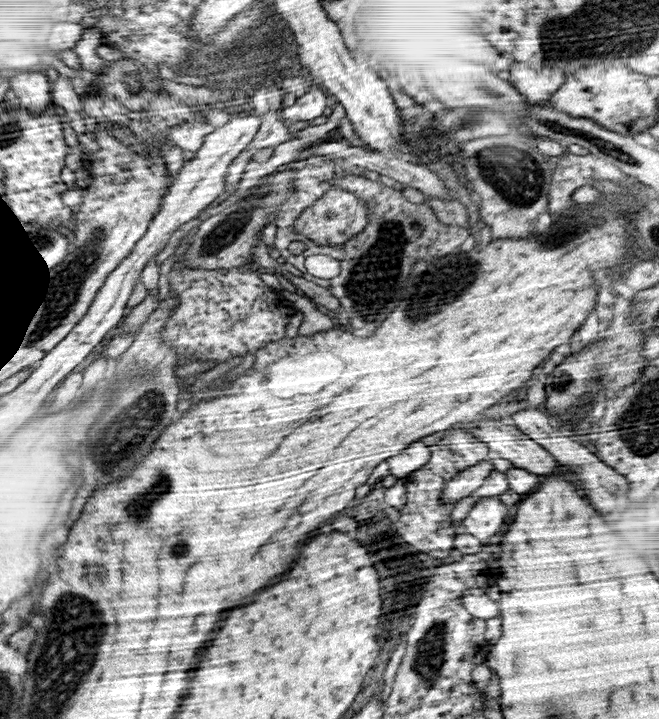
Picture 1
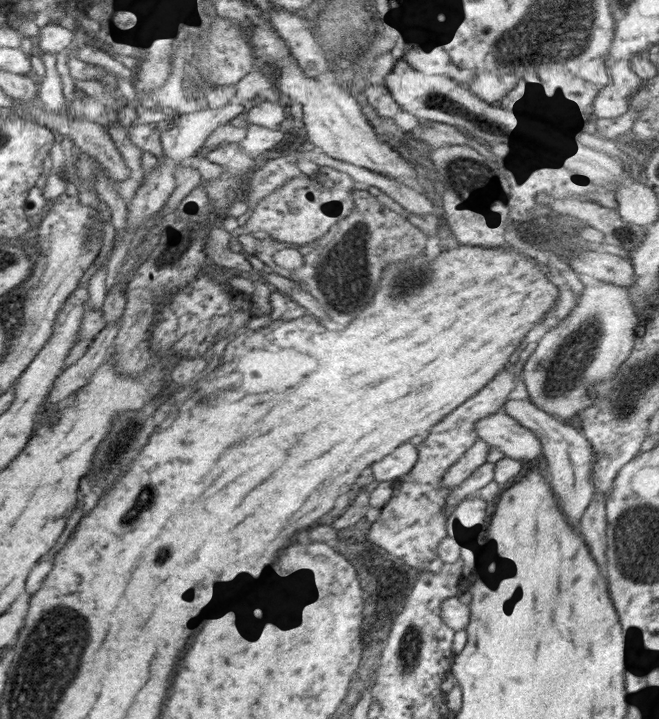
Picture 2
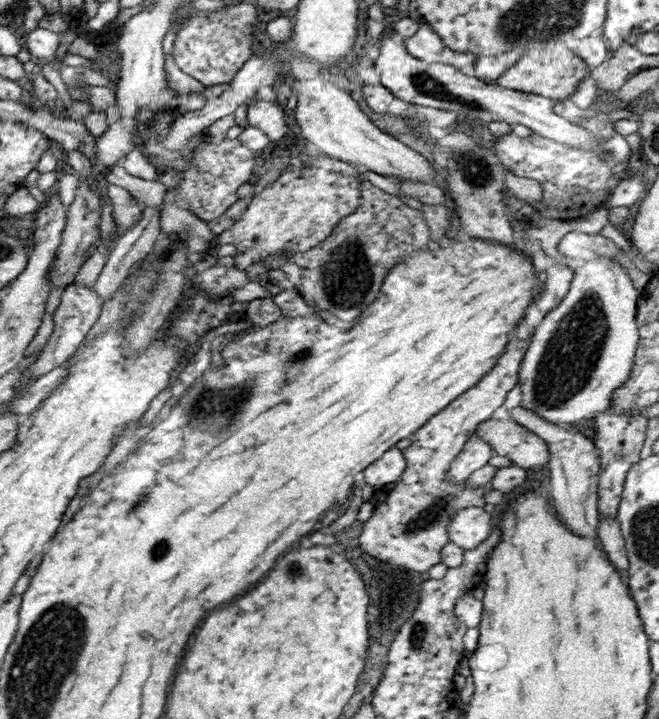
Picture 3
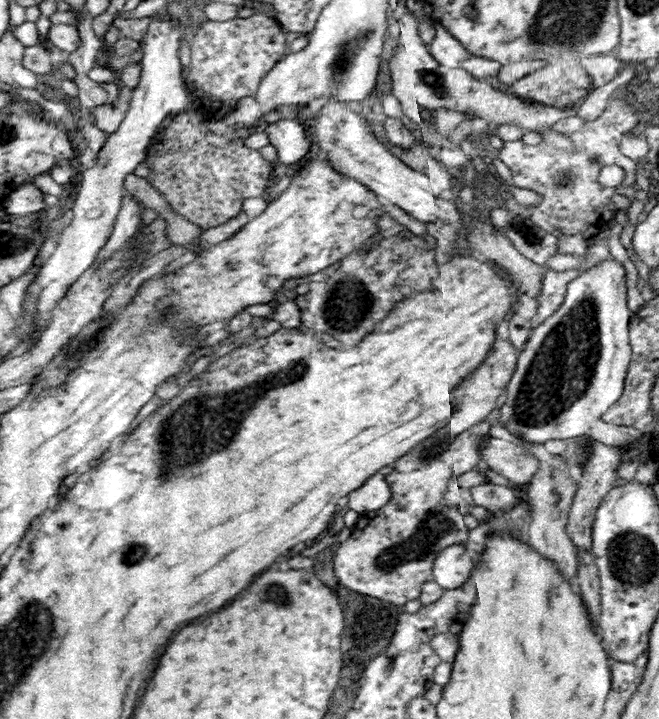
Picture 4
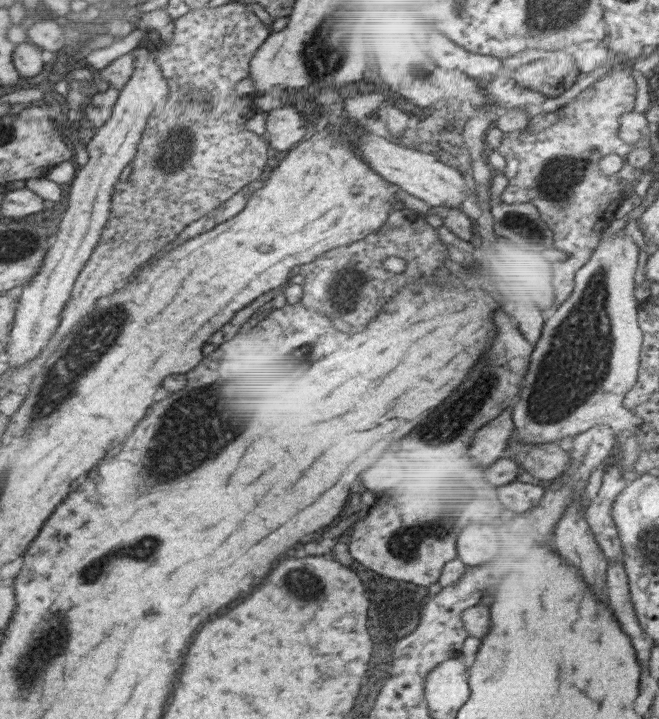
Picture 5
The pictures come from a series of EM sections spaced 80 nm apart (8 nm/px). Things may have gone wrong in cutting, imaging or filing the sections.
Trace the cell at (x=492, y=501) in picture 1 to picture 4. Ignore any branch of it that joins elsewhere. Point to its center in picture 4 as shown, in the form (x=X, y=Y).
(x=451, y=568)

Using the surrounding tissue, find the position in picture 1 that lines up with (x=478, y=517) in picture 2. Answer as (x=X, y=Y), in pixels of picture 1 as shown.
(x=501, y=522)

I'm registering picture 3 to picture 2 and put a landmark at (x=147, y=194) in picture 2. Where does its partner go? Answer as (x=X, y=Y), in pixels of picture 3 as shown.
(x=136, y=194)

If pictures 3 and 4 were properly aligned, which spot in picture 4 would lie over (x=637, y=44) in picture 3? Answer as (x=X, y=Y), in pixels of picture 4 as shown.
(x=651, y=67)

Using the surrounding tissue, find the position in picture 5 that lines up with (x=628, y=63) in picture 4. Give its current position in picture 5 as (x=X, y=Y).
(x=619, y=51)

